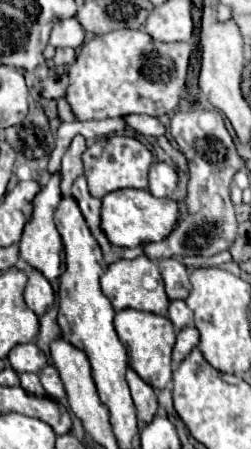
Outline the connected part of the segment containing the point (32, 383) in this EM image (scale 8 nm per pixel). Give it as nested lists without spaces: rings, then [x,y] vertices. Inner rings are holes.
[[[19,374],[19,378],[21,378],[21,386],[23,386],[29,394],[45,396],[45,388],[41,386],[37,374]]]

